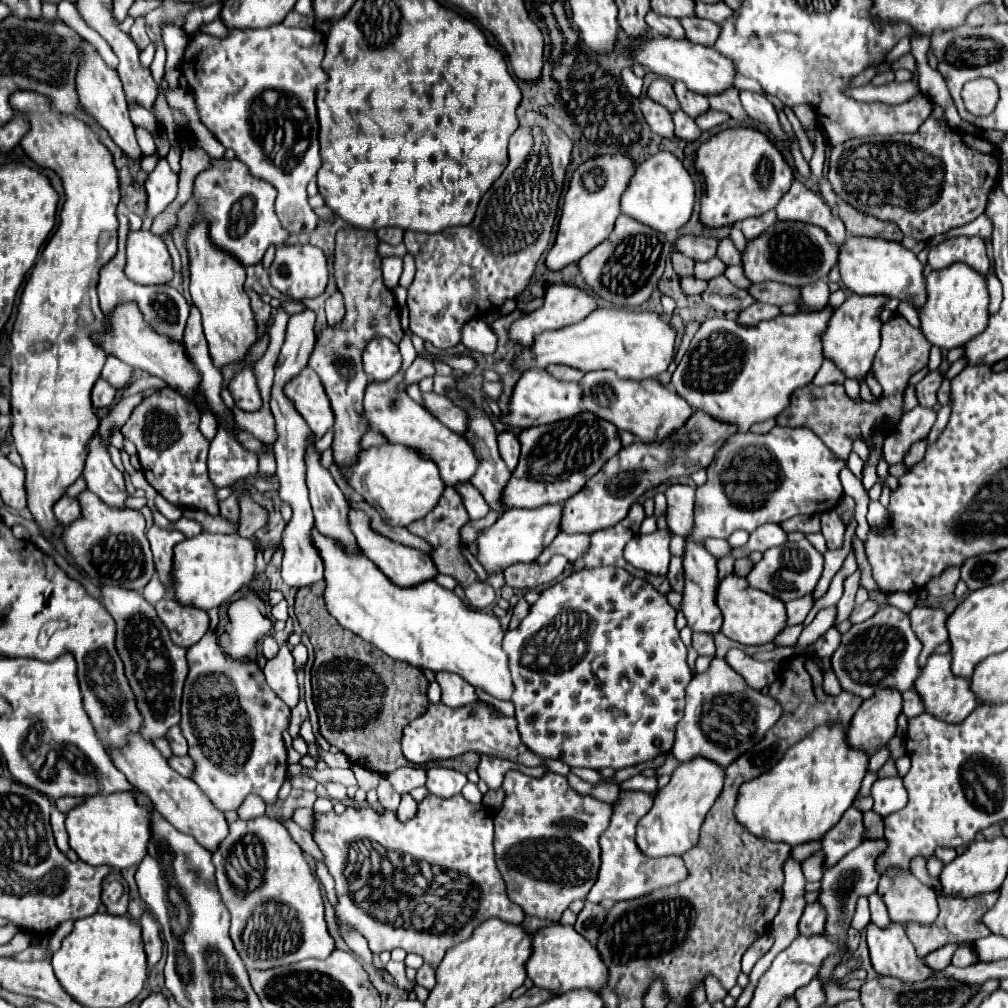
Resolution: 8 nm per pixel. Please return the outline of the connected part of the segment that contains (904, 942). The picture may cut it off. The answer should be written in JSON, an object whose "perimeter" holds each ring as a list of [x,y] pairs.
{"perimeter":[[[891,922],[887,928],[869,924],[867,946],[871,964],[879,976],[899,978],[905,984],[929,980],[929,976],[933,976],[933,970],[917,956],[901,924]]]}

